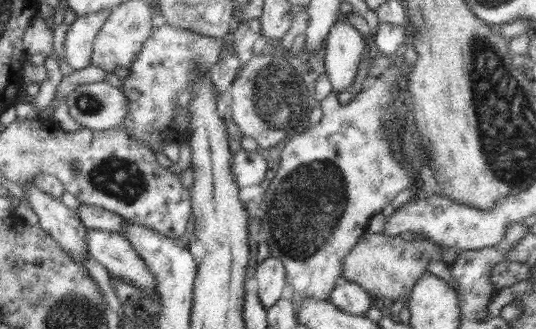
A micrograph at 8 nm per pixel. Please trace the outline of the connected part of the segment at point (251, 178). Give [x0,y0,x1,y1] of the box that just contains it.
[232,149,268,187]

